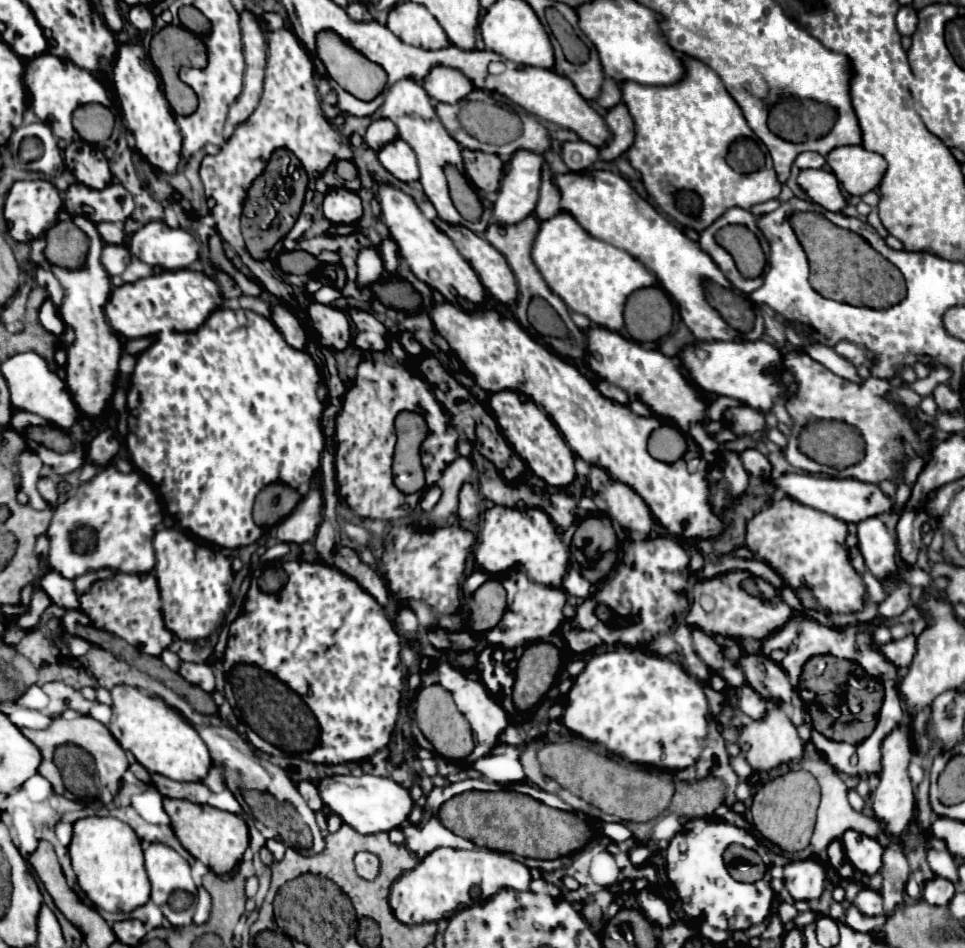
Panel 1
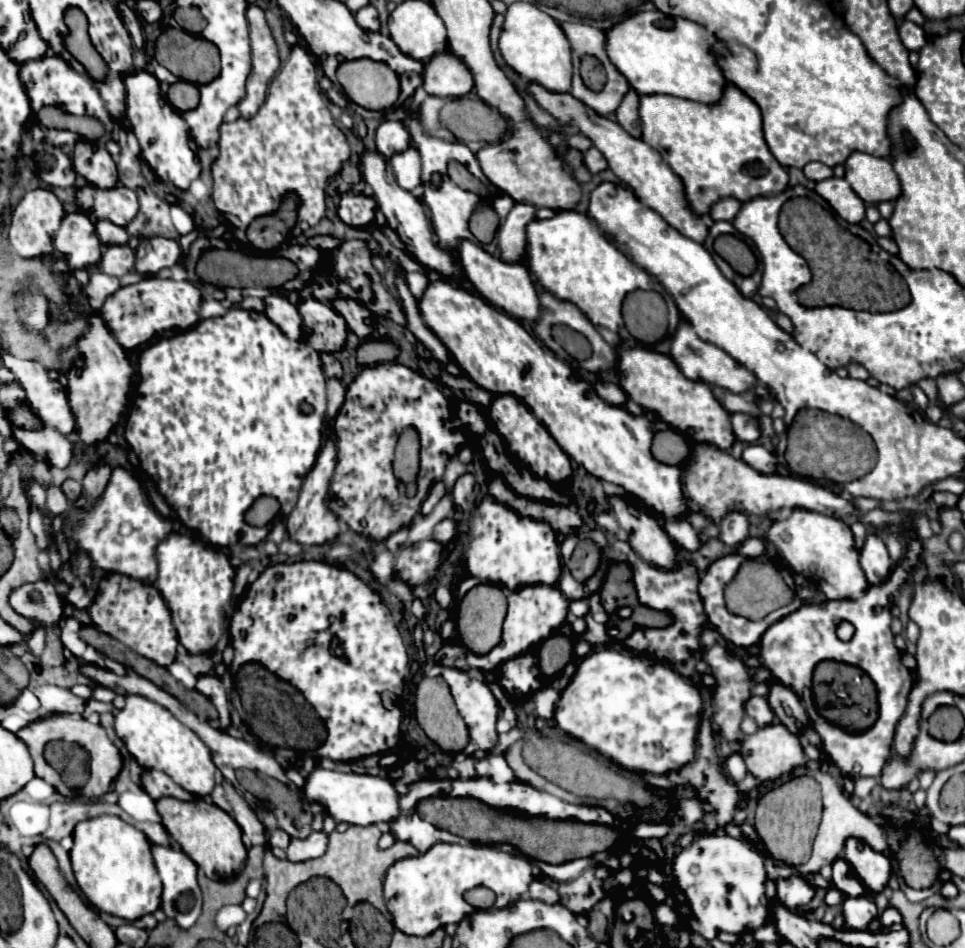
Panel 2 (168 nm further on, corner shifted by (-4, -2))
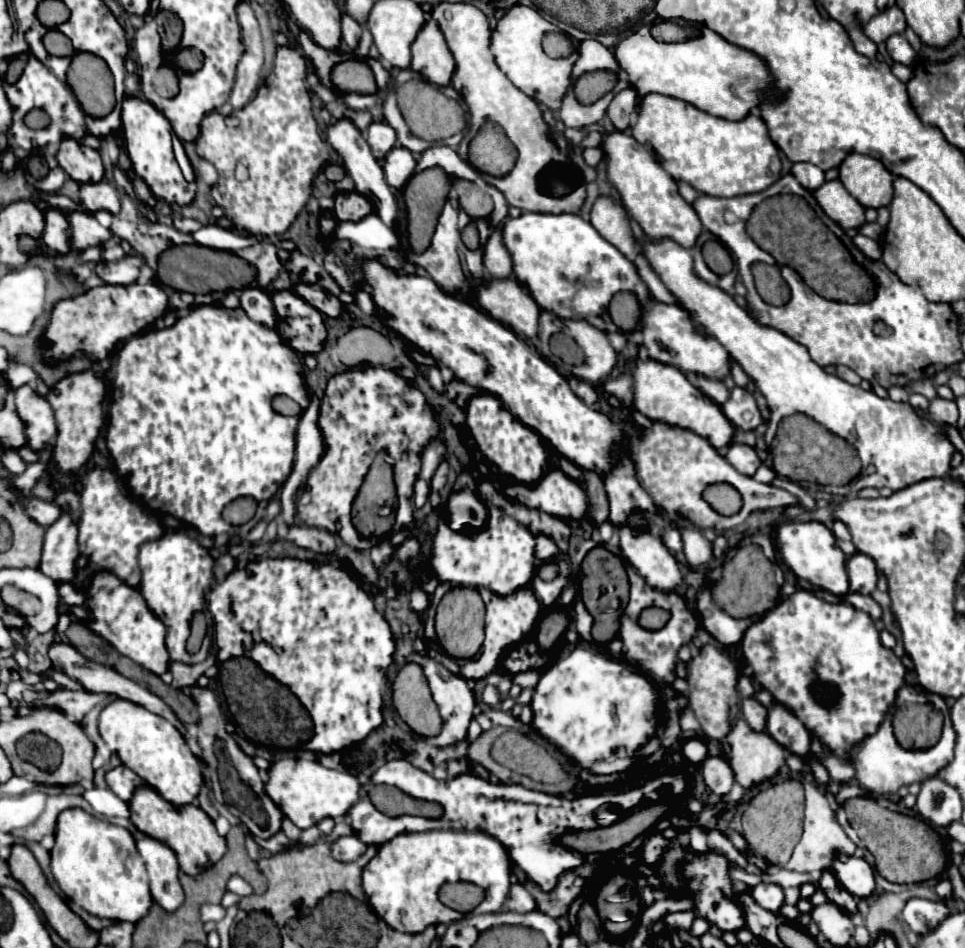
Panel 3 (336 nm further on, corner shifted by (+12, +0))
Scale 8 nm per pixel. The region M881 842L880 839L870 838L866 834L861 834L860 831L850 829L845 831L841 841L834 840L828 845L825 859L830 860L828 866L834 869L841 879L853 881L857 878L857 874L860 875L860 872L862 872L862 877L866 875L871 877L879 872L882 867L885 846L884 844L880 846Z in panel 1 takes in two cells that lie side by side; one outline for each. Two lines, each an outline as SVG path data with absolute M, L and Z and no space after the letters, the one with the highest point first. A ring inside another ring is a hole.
M857 830L845 831L841 845L856 874L860 875L862 872L862 877L866 875L871 877L881 870L885 849L884 844L880 846L881 842L882 840L870 838Z
M834 840L834 842L831 842L828 845L825 859L827 858L830 860L828 866L834 869L841 879L853 881L857 878L855 869L853 869L849 860L845 857L841 841Z

